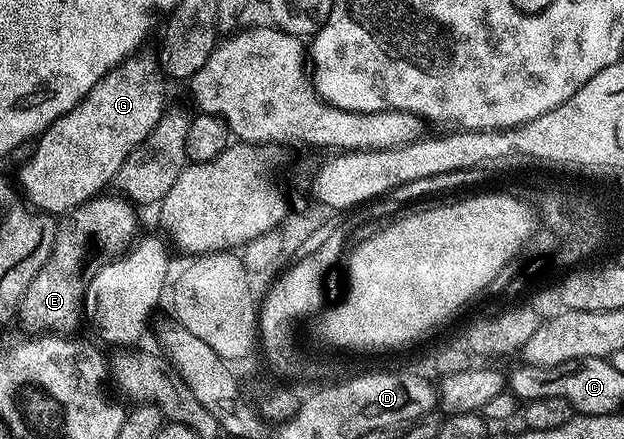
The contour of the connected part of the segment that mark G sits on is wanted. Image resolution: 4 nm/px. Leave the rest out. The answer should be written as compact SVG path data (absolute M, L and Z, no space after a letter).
M134 54L122 60L117 67L112 68L89 93L79 101L67 114L63 114L40 136L36 137L38 150L31 158L20 165L21 180L25 183L24 195L34 209L46 214L64 214L72 208L77 208L98 194L117 179L119 166L127 162L131 150L135 150L155 130L159 118L167 111L165 104L165 82L158 57Z

